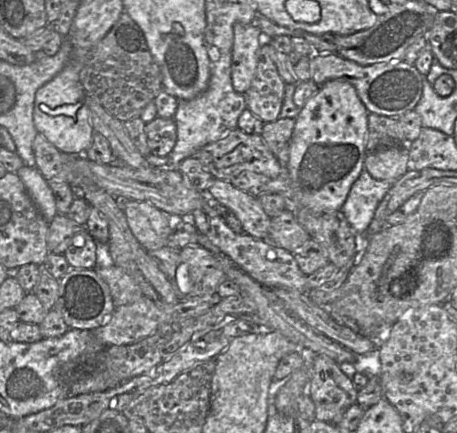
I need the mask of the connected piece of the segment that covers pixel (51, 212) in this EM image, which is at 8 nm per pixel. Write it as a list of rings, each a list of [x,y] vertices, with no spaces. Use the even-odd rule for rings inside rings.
[[[26,165],[22,166],[16,174],[43,217],[47,221],[52,220],[58,212],[53,191],[44,176],[36,167]]]

